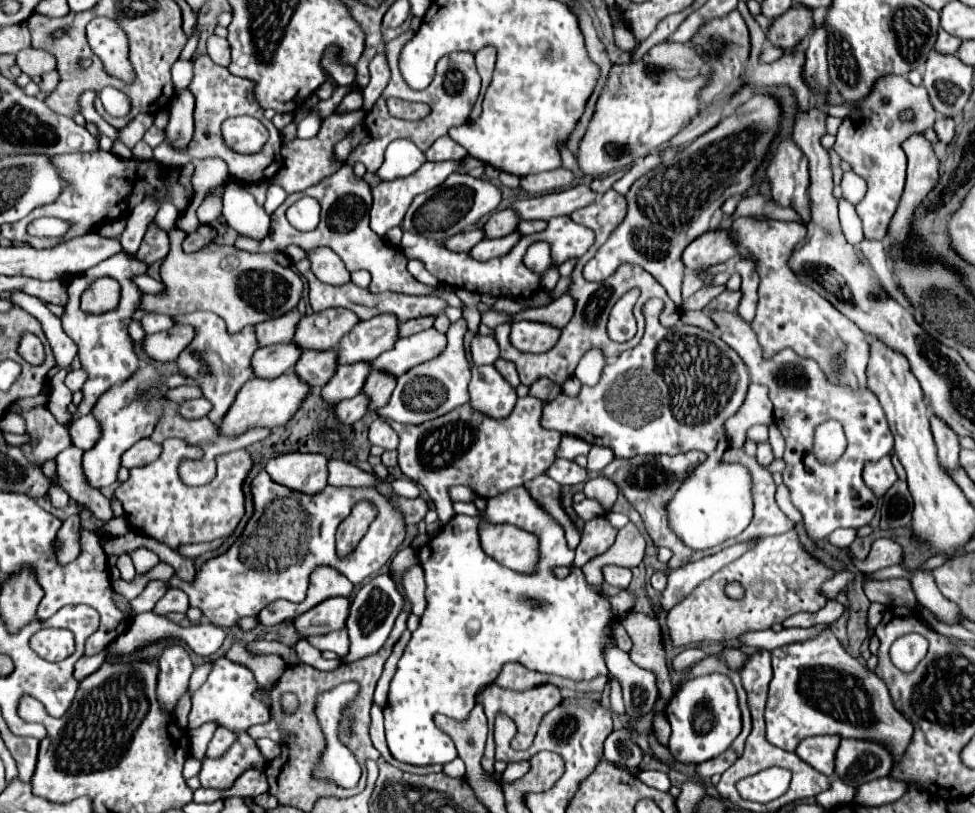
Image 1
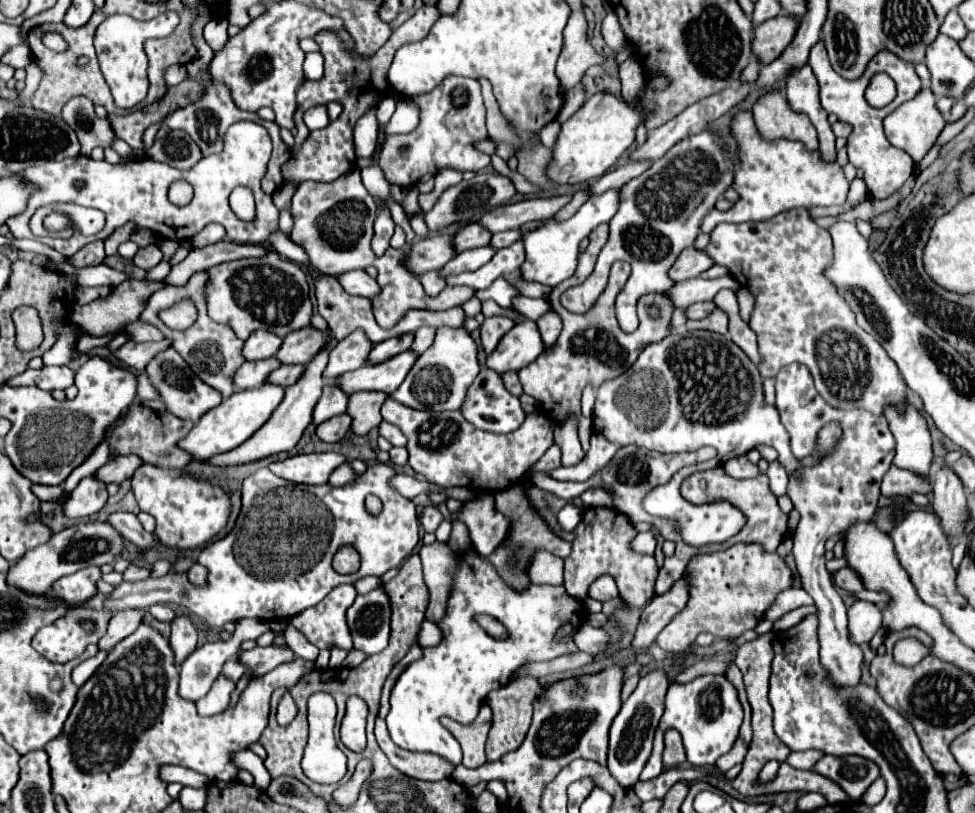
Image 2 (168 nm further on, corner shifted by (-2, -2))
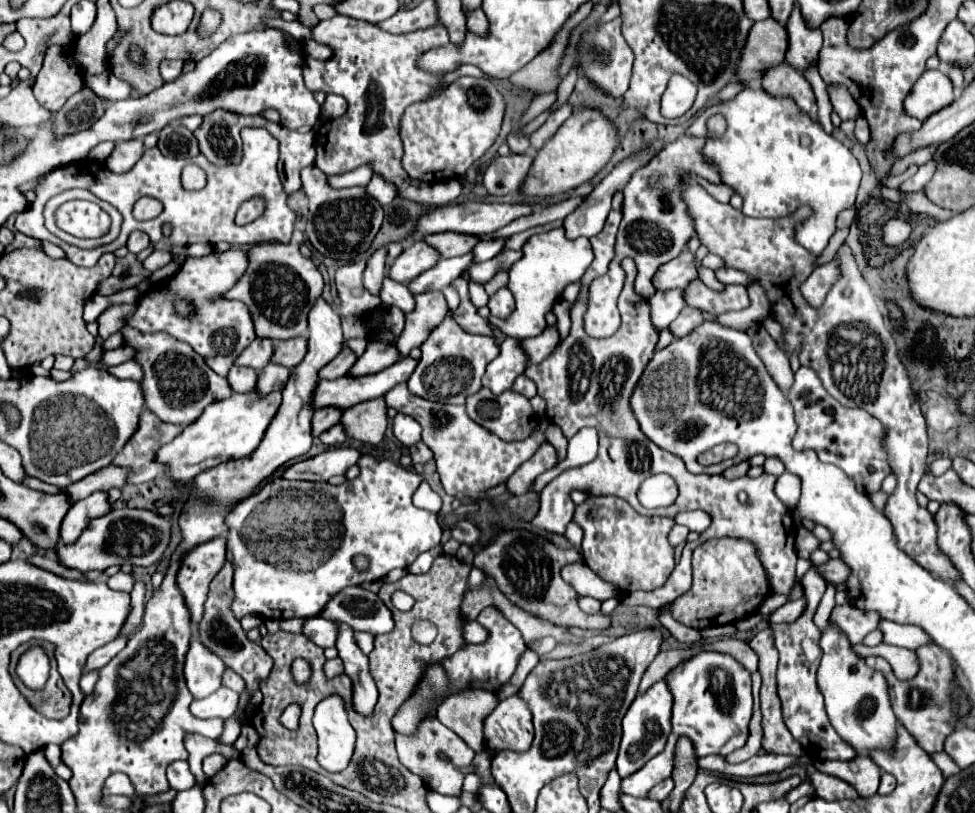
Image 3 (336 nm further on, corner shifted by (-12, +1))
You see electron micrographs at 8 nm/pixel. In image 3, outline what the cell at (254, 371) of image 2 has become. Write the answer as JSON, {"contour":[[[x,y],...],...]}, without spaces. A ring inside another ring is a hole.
{"contour":[[[232,366],[226,380],[230,384],[230,388],[238,394],[244,394],[244,392],[252,392],[256,388],[256,378],[258,378],[258,372],[252,370],[252,368],[242,368],[242,366]]]}

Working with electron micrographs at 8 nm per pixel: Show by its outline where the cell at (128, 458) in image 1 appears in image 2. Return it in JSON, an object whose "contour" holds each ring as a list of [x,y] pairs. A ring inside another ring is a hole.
{"contour":[[[120,455],[114,461],[102,465],[96,471],[96,477],[104,483],[122,483],[124,479],[130,479],[140,465],[142,459],[138,459],[138,455]]]}

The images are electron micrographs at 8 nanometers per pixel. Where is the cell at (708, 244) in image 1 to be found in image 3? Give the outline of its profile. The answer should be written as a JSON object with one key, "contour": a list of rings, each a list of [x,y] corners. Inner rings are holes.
{"contour":[[[684,250],[680,256],[658,268],[652,284],[656,290],[684,290],[694,278],[698,278],[694,254]]]}

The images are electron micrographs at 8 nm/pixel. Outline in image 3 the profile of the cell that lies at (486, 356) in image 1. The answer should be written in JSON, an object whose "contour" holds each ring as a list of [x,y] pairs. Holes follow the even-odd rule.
{"contour":[[[508,286],[500,288],[500,292],[496,292],[496,294],[490,298],[488,308],[490,308],[492,316],[498,316],[498,318],[504,318],[504,316],[508,316],[508,314],[512,312],[512,308],[514,308],[514,296],[512,296],[512,292],[508,290]]]}

